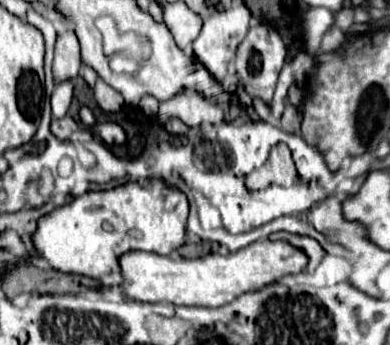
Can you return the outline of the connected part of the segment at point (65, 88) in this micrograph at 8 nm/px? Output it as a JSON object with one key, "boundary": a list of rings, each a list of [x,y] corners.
{"boundary":[[[65,81],[65,83],[55,85],[55,93],[53,93],[53,97],[51,97],[53,117],[57,117],[57,119],[65,117],[67,111],[69,111],[71,99],[73,99],[73,83],[71,83],[71,81]]]}

